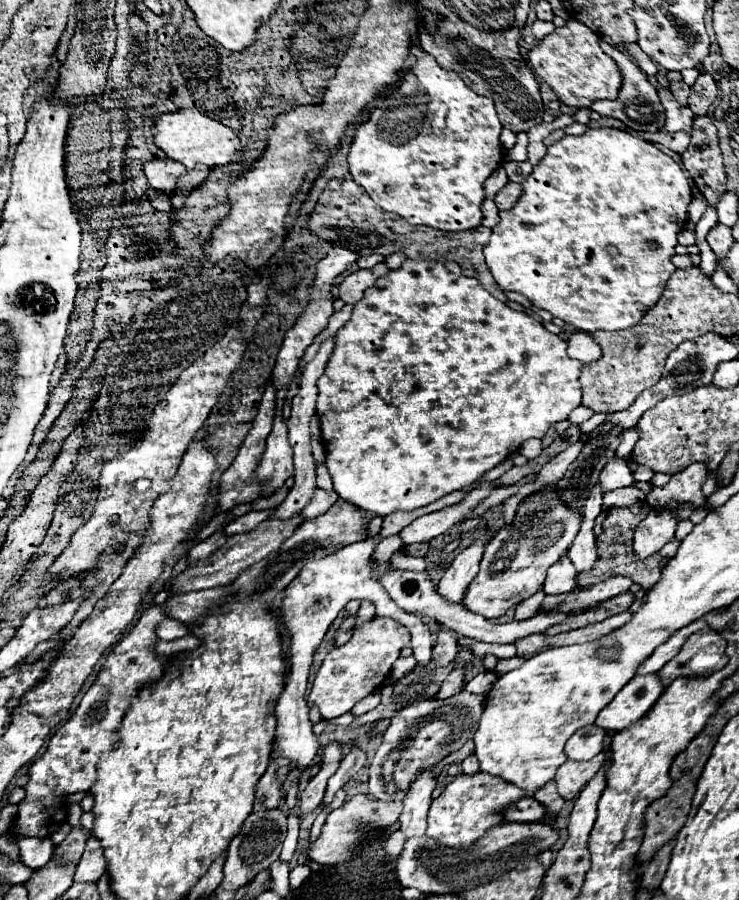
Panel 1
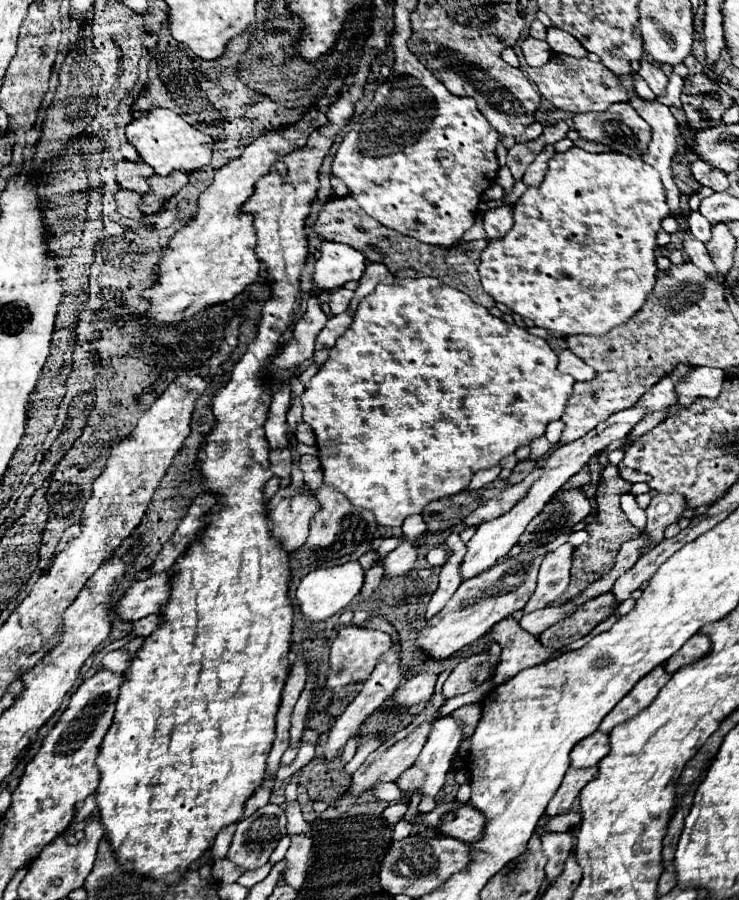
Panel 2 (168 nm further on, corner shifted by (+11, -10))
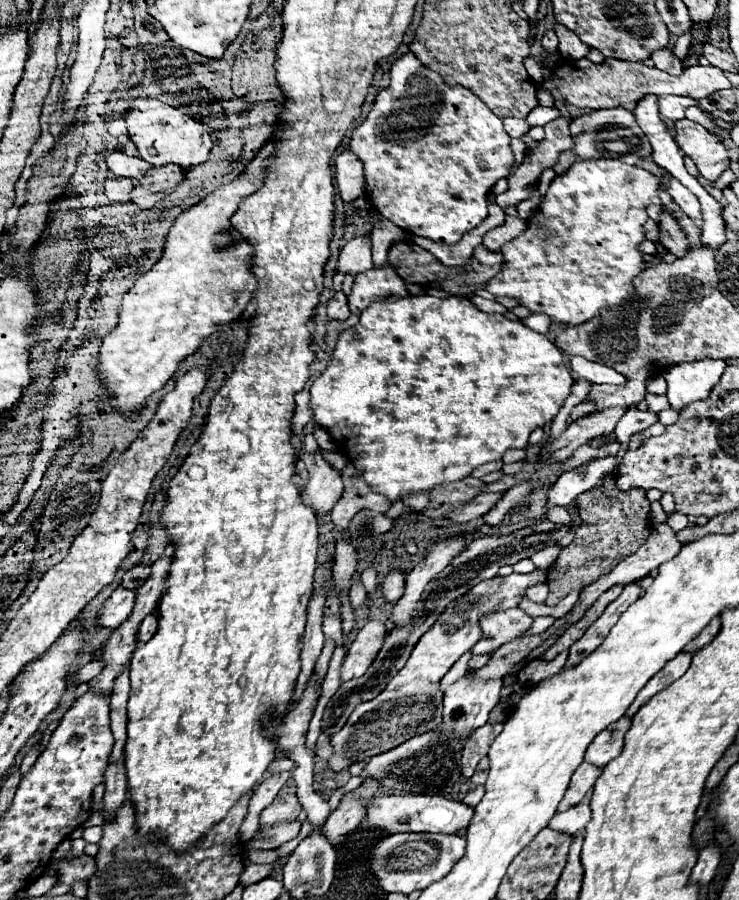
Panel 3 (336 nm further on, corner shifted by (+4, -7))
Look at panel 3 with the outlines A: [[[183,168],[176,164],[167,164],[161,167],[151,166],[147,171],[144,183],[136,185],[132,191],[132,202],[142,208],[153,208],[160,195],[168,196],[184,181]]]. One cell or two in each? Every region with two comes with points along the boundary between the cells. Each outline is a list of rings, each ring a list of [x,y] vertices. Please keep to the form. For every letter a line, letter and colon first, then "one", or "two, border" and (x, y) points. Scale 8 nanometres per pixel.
A: one

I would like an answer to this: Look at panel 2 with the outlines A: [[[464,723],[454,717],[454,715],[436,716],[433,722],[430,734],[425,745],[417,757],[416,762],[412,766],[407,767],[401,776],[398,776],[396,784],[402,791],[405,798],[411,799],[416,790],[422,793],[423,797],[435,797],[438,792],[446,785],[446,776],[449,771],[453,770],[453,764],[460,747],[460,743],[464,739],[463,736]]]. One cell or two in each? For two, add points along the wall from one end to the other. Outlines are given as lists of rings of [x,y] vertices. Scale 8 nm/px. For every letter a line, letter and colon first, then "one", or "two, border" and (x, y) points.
A: one

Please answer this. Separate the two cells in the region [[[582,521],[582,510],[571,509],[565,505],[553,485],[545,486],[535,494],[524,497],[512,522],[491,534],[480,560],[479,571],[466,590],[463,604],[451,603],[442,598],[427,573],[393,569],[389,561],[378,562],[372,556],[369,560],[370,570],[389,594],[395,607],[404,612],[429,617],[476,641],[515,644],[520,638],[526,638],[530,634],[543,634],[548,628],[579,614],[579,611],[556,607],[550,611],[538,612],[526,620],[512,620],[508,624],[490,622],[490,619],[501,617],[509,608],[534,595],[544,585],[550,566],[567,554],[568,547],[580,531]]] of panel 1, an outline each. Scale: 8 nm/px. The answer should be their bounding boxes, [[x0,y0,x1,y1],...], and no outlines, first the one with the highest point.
[[463,485,582,619],[369,556,579,644]]

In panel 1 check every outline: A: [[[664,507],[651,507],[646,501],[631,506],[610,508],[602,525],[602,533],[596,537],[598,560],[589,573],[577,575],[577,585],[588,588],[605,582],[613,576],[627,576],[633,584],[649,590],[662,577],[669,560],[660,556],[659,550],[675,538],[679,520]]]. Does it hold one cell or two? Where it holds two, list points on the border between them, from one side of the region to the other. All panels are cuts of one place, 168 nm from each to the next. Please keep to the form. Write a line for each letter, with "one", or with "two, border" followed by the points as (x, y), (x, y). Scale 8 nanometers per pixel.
A: two, border (654, 508), (637, 524), (633, 533), (632, 549), (640, 559), (658, 552)

